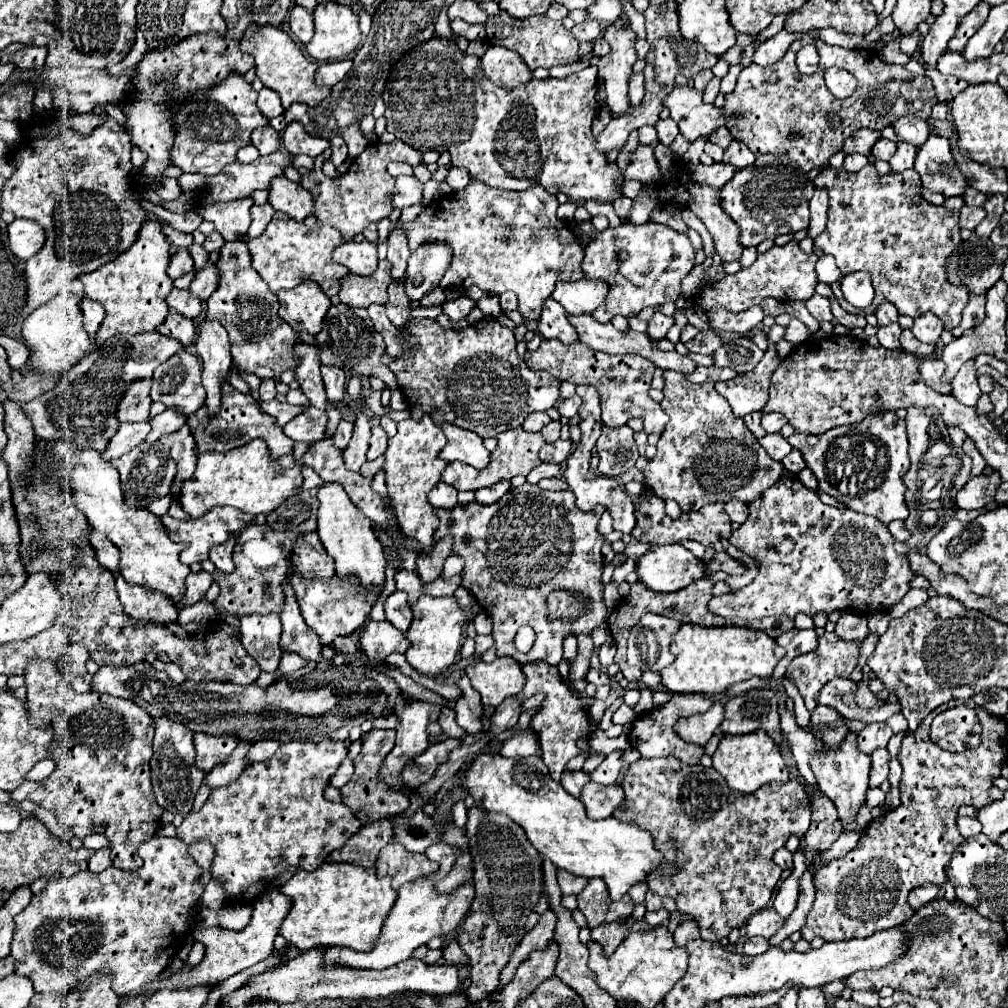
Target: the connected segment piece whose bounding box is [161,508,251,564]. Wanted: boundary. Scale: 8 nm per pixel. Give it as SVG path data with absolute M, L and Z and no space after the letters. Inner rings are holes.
M213 508L207 516L201 516L197 520L175 520L175 518L171 518L167 514L167 516L161 518L161 522L163 522L165 530L167 530L167 536L173 542L187 544L187 548L181 554L181 562L183 564L193 564L193 562L207 560L209 558L209 548L213 544L223 544L229 536L233 536L233 532L243 530L245 524L251 522L251 516L247 516L245 512L239 512L235 508Z

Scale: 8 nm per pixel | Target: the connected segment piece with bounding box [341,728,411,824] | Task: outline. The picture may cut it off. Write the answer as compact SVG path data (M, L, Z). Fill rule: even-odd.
M371 730L367 734L362 735L362 747L359 756L353 760L355 766L355 774L353 778L341 788L341 796L343 796L343 804L347 804L351 808L351 812L355 812L355 816L359 816L361 824L371 824L375 820L387 818L387 816L395 816L401 814L409 808L409 796L405 796L403 792L395 792L391 788L383 788L383 782L379 780L379 768L381 762L385 760L385 756L391 752L391 748L395 746L395 730Z

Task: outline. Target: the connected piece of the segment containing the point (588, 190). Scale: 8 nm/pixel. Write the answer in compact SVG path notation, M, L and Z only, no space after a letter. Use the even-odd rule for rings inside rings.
M431 38L429 42L419 44L419 62L411 60L413 58L401 58L397 72L391 72L385 84L383 100L387 106L387 132L395 134L397 140L411 144L419 152L449 152L455 166L465 168L473 180L481 180L489 186L525 190L533 184L541 184L547 192L563 192L575 202L589 198L613 202L621 196L621 186L613 184L619 168L617 164L607 164L607 156L595 150L595 136L591 134L591 122L599 112L599 102L595 100L595 66L589 66L563 80L533 78L519 88L501 88L483 76L479 56L461 52L457 44L447 38Z

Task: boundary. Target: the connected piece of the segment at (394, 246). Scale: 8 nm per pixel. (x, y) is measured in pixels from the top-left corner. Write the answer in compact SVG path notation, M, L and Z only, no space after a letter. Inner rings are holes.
M395 222L395 228L391 230L391 236L387 240L389 252L387 260L393 264L391 268L391 280L405 280L405 268L407 268L407 258L411 254L407 246L407 238L403 234L403 226Z

